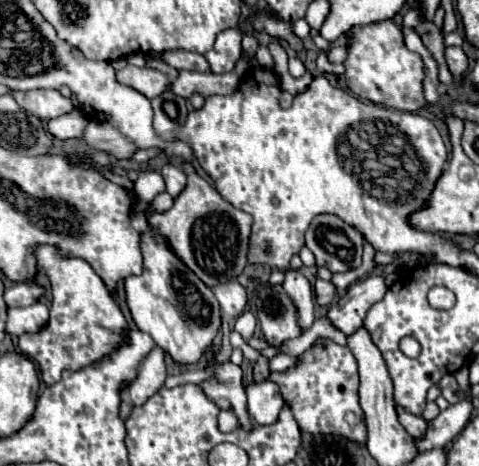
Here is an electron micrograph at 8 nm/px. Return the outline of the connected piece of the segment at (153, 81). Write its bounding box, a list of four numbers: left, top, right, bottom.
[116,65,170,99]

